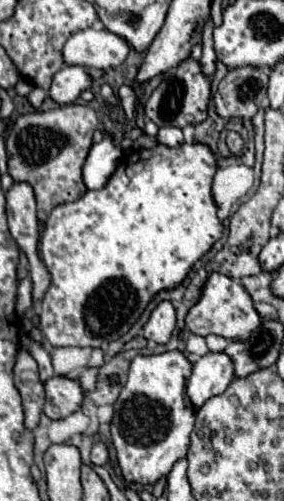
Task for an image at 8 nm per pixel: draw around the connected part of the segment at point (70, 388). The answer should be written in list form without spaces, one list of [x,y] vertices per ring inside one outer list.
[[[50,377],[44,383],[44,389],[46,389],[44,413],[50,419],[64,419],[76,413],[84,401],[84,389],[78,379]]]

